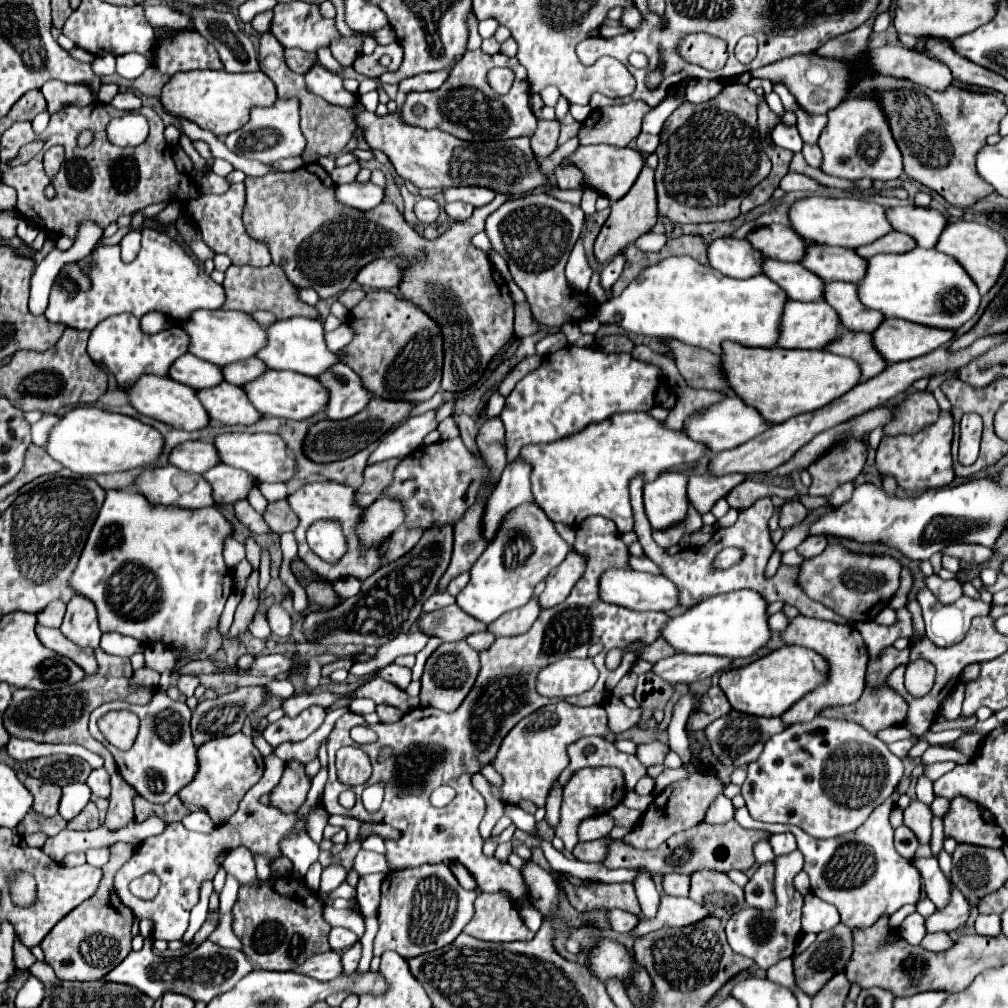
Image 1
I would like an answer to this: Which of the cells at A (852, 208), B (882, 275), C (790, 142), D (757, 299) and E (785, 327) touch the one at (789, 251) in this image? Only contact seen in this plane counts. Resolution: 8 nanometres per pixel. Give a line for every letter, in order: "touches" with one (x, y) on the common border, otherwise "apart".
A: touches (796, 234)
B: apart
C: apart
D: apart
E: apart

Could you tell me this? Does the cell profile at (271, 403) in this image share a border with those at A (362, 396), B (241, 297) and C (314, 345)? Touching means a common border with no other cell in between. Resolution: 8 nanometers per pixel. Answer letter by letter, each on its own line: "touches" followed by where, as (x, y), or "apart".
A: touches (323, 390)
B: apart
C: touches (293, 371)

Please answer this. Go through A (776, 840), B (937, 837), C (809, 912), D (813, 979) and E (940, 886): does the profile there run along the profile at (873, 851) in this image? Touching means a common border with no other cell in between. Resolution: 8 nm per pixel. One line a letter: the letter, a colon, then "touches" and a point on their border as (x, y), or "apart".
A: touches (791, 834)
B: apart
C: touches (828, 903)
D: touches (846, 925)
E: touches (918, 873)

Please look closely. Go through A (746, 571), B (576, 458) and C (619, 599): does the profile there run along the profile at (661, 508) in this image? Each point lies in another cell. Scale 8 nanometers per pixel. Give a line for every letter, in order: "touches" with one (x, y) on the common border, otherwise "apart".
A: touches (644, 509)
B: touches (660, 473)
C: apart

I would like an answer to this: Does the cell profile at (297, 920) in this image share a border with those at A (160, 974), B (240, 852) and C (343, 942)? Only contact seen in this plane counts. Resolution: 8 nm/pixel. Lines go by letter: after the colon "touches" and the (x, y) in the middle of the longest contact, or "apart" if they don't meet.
A: touches (248, 959)
B: touches (248, 882)
C: touches (328, 938)

